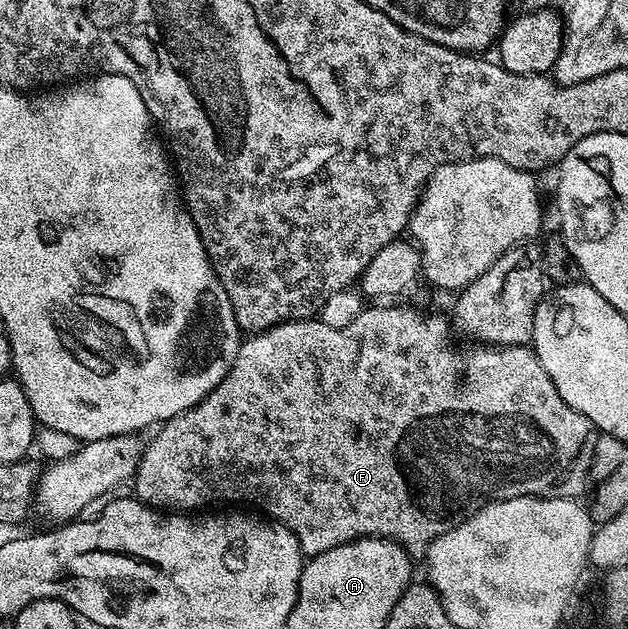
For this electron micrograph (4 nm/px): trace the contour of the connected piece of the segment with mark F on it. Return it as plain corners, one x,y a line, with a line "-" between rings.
400,303
373,304
376,305
373,309
362,310
357,317
350,318
345,325
327,325
326,322
320,321
321,319
286,321
274,326
272,329
253,333
247,339
241,340
238,347
238,355
234,355
234,363
230,367
230,371
226,371
226,379
222,379
222,383
218,383
218,387
214,387
214,391
210,391
210,395
206,395
206,399
202,399
194,407
182,411
182,415
174,415
174,419
163,422
155,430
155,433
157,432
156,438
152,442
149,440
145,444
144,452
140,455
140,462
136,468
136,476
134,478
134,486
136,485
134,496
136,500
143,501
145,505
151,505
152,508
161,511
196,511
192,509
200,509
203,505
212,505
215,501
241,501
244,505
253,505
254,508
261,509
261,511
256,511
286,526
296,536
305,558
317,557
322,551
330,551
342,543
350,543
356,540
357,537
385,537
391,541
397,541
407,551
409,557
419,559
419,557
423,558
427,554
430,543
435,537
442,535
446,531
450,531
458,523
462,523
467,517
477,513
483,505
489,505
491,501
501,501
502,499
510,499
511,497
579,498
581,496
579,493
583,489
585,492
590,485
588,473
592,469
594,426
590,423
590,419
586,419
586,415
574,411
574,407
570,407
570,403
566,403
566,399
562,399
562,395
558,395
558,387
554,387
554,383
550,379
546,367
542,367
536,350
528,345
501,345
499,347
472,347
476,349
468,349
463,353
462,350
455,349
452,346
451,339
448,338
448,325
450,329
449,318
447,321
444,317
423,317
418,310
411,309
408,305
396,304

